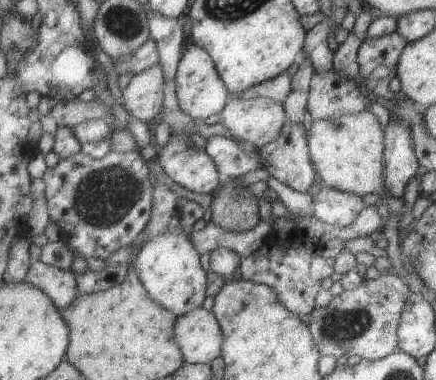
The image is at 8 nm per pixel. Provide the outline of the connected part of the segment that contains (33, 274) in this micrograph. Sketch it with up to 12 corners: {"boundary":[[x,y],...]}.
{"boundary":[[32,262],[24,281],[60,311],[80,294],[73,271]]}

